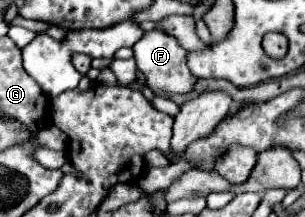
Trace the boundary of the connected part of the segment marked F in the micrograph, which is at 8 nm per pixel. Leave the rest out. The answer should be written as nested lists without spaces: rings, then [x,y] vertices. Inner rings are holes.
[[[160,29],[146,31],[144,37],[134,45],[134,59],[136,59],[138,69],[146,75],[148,87],[152,89],[152,93],[156,97],[164,97],[164,99],[170,99],[172,95],[186,95],[186,93],[194,91],[198,77],[194,77],[190,73],[190,69],[186,65],[186,55],[188,55],[188,51],[178,43],[178,39]]]

